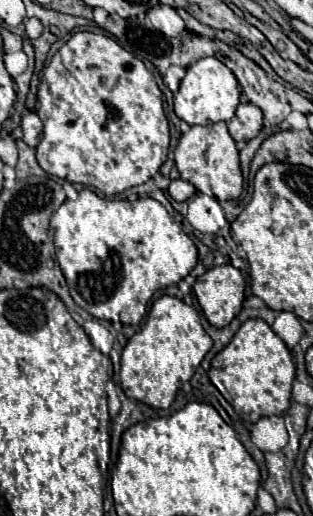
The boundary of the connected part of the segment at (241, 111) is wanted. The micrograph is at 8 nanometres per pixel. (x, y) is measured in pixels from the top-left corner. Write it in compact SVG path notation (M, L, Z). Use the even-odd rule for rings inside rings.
M240 104L236 108L234 118L228 122L230 136L240 142L240 140L252 140L262 128L262 110L256 108L254 104Z

